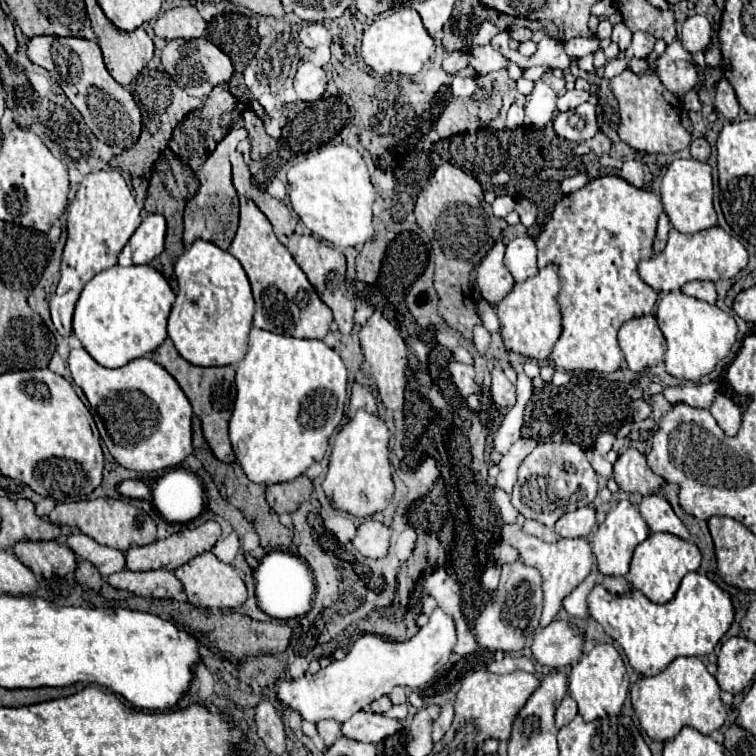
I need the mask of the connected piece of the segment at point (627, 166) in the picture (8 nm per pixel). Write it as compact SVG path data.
M628 160L624 162L622 170L620 170L620 176L624 180L628 180L630 184L634 186L644 186L644 170L642 170L642 162L640 160Z

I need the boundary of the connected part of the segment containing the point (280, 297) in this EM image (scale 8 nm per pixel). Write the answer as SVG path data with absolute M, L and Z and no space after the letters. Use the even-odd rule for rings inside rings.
M244 196L240 198L240 226L228 252L240 260L242 268L250 278L256 300L256 328L294 338L322 340L328 334L332 324L332 310L318 298L314 286L308 282L302 268L294 262L292 254L278 242L268 218L252 200Z

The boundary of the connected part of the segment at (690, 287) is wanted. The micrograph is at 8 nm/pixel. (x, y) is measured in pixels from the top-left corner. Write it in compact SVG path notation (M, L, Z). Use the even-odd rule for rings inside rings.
M686 282L682 286L682 292L688 296L694 296L698 300L704 300L708 304L716 302L716 288L714 282Z

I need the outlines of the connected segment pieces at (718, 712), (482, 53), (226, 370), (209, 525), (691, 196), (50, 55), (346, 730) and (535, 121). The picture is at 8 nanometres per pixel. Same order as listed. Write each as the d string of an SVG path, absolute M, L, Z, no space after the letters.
M696 656L676 658L660 674L638 678L630 688L630 698L642 728L652 740L672 740L684 726L692 726L702 734L712 734L727 720L724 702L720 700L720 686Z
M490 44L488 46L474 46L468 54L468 62L476 70L478 76L486 76L488 72L506 68L506 58L500 52L496 52Z
M166 338L164 344L160 344L152 352L152 360L156 360L160 366L164 366L180 384L184 394L188 396L194 414L202 420L202 430L206 436L206 442L210 444L214 456L220 462L234 462L234 452L228 440L228 420L232 414L234 398L236 398L236 384L234 384L234 368L232 366L216 366L216 368L202 368L186 362L178 350L172 346L172 340Z
M208 520L198 528L186 528L182 532L176 532L176 534L168 536L166 540L156 540L156 542L146 544L146 546L132 546L126 552L126 566L128 566L128 570L134 570L134 572L138 572L138 570L158 570L158 568L176 570L182 564L196 558L198 554L212 550L212 546L216 544L218 538L220 538L220 524L216 520Z
M694 158L674 160L668 166L668 170L666 170L664 178L662 178L660 196L662 196L664 212L668 214L672 226L678 232L694 234L694 232L716 226L716 212L714 212L713 206L712 168L706 162L700 162L700 160L694 160Z
M34 36L30 38L26 52L34 64L44 66L54 76L54 80L60 84L68 100L76 106L86 126L94 132L98 140L120 148L130 148L136 144L142 126L140 108L134 102L132 94L124 86L116 84L116 80L110 76L102 60L100 46L96 42L74 36Z
M356 712L350 716L350 720L346 720L342 724L342 734L352 738L352 740L360 740L360 742L380 742L386 736L392 736L394 732L402 730L402 720L394 720L388 718L384 714L376 714L376 712Z
M536 82L532 94L526 100L526 118L524 124L540 130L556 116L556 94L544 82Z

